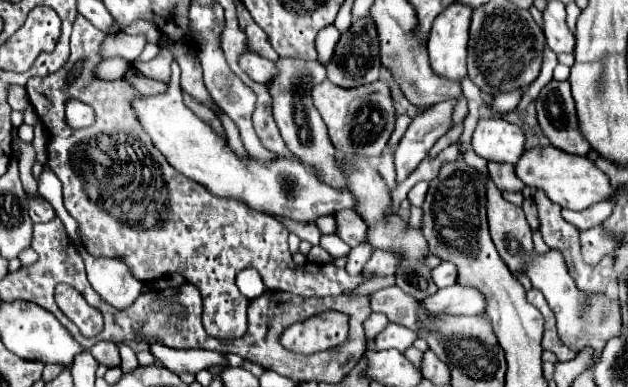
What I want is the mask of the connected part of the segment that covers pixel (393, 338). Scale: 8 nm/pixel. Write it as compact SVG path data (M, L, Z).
M389 323L389 325L381 331L381 335L377 335L377 339L375 339L375 349L377 349L377 351L397 349L397 351L405 353L405 351L413 345L415 339L417 339L417 337L415 337L413 331L409 331L407 327L401 327L401 325L397 325L397 323Z

